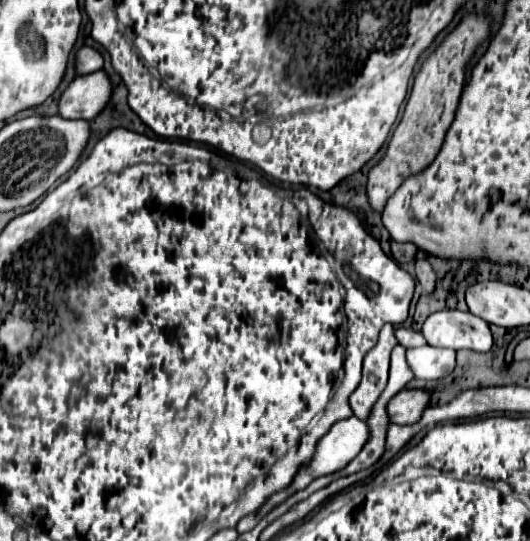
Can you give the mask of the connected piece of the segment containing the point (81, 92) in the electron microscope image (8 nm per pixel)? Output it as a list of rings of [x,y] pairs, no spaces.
[[[105,71],[79,75],[59,97],[59,117],[63,119],[93,119],[109,101],[111,83]]]

